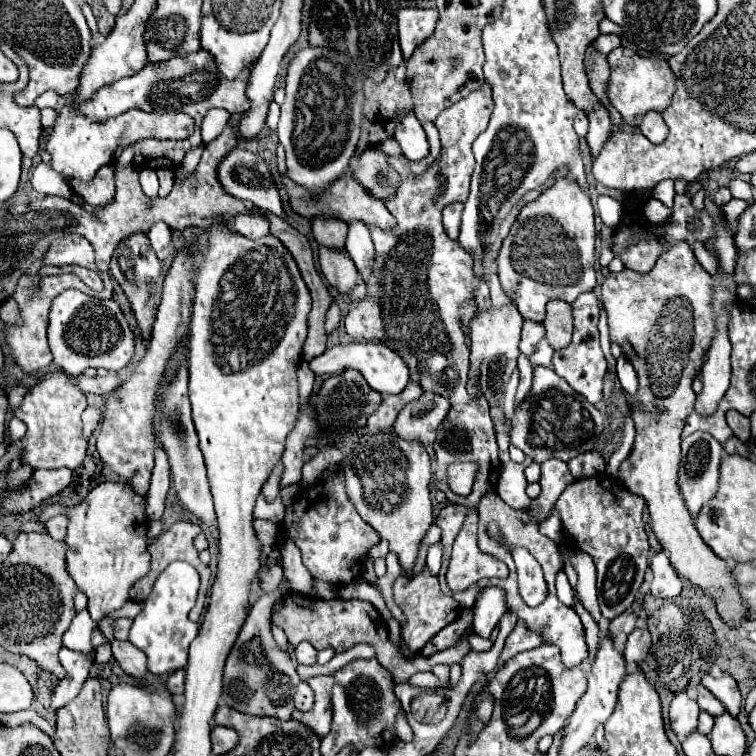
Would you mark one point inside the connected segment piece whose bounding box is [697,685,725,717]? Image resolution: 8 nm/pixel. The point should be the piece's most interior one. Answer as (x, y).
(707, 701)

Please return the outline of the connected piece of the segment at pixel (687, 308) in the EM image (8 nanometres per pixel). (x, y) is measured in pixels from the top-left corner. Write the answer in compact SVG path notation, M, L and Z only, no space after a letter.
M681 241L669 251L665 251L657 259L655 267L645 275L629 269L621 273L609 273L601 285L601 301L609 319L611 343L617 343L623 349L625 357L635 367L639 377L639 389L631 397L631 417L635 421L637 437L631 455L619 467L619 479L631 493L641 495L647 501L653 531L661 541L663 551L669 553L669 559L675 565L679 577L687 577L689 581L705 589L709 595L713 595L715 587L721 587L721 597L715 597L717 609L727 623L737 625L741 619L747 617L747 613L731 577L731 569L725 561L715 557L715 553L711 553L711 549L707 549L705 541L699 537L699 531L695 529L691 515L683 505L683 497L677 485L677 469L681 461L681 431L687 415L693 411L695 405L695 391L691 383L699 375L703 355L707 353L709 341L715 333L715 313L711 313L711 275L699 265L691 247Z

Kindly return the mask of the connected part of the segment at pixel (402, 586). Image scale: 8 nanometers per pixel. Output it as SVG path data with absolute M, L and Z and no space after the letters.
M427 571L419 573L411 581L405 581L403 575L397 577L393 583L393 601L401 607L405 615L405 625L401 629L404 642L415 653L419 653L435 637L435 633L439 633L443 627L453 623L461 613L459 605L455 605L455 599L443 595L437 577L429 575Z

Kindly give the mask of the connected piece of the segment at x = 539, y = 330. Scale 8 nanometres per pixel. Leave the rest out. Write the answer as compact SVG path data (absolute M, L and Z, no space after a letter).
M525 319L523 321L523 331L521 331L521 345L519 345L521 353L531 355L535 351L535 347L537 347L537 341L543 339L543 335L545 335L545 329L543 329L541 323Z

